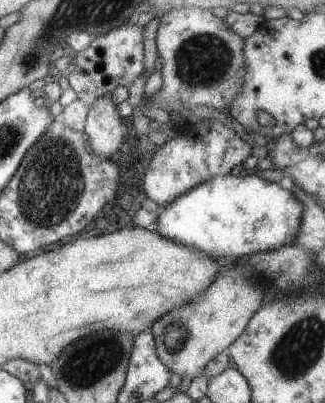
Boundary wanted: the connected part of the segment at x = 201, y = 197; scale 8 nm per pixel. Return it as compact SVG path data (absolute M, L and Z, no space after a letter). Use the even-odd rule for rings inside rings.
M254 171L239 176L228 173L197 184L164 208L158 206L154 224L144 230L213 258L241 258L292 244L298 234L303 208L291 191L259 178Z

